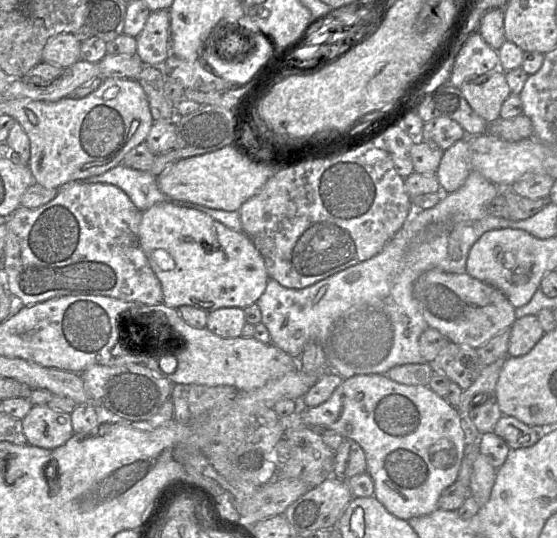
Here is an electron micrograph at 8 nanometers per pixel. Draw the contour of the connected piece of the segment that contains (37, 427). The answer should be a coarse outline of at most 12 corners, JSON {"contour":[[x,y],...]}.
{"contour":[[38,405],[22,419],[29,445],[57,448],[74,434],[69,413]]}

